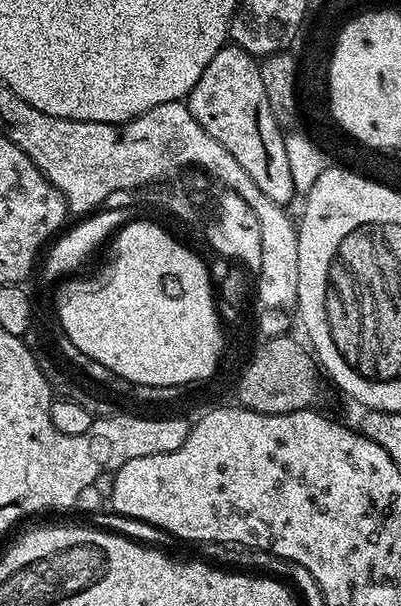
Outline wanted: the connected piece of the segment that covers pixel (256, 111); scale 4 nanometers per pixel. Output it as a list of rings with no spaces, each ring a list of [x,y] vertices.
[[[236,46],[221,48],[219,54],[215,54],[215,58],[207,62],[207,70],[203,70],[199,82],[195,82],[195,86],[189,91],[187,103],[195,122],[199,122],[199,126],[203,126],[203,130],[207,130],[207,134],[211,134],[215,142],[227,146],[227,150],[235,154],[235,162],[239,162],[239,166],[243,166],[243,170],[251,174],[251,182],[255,182],[255,186],[259,186],[259,190],[263,190],[267,198],[282,206],[288,205],[289,199],[294,199],[291,166],[287,166],[285,136],[283,129],[271,114],[271,107],[268,106],[266,91],[263,90],[260,78],[260,66],[254,57],[248,56],[242,48]]]

